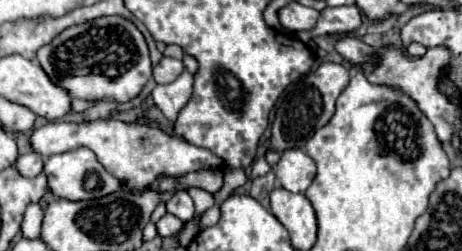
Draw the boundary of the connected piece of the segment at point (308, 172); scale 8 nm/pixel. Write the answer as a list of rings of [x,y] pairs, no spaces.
[[[290,148],[282,152],[280,162],[276,164],[276,178],[282,182],[282,188],[288,192],[306,192],[316,176],[314,160],[300,148]]]

